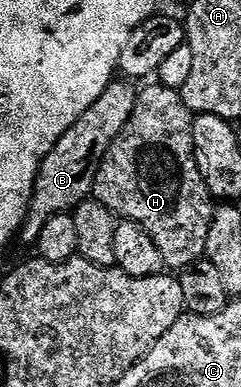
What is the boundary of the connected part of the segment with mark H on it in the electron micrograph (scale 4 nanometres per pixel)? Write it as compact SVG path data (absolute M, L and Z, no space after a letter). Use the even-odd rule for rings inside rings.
M161 85L153 86L138 91L136 109L132 109L128 125L124 125L116 141L112 141L96 173L92 195L109 211L113 211L115 216L140 224L150 234L152 241L156 241L156 249L160 249L160 257L164 257L167 268L185 269L206 254L208 229L212 225L216 203L198 168L198 157L194 153L194 112L186 108L179 92Z

